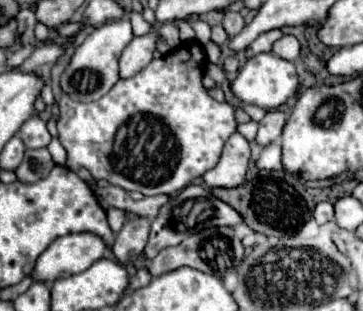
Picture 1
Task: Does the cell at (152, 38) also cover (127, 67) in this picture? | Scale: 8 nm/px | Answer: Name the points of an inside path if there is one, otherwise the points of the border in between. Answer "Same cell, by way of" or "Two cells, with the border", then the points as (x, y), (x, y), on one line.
Same cell, by way of (138, 52)

